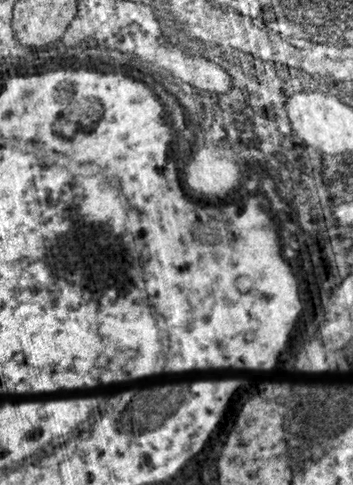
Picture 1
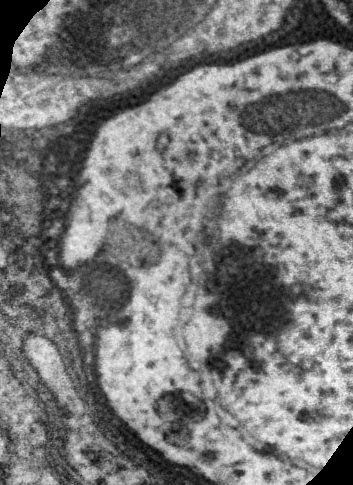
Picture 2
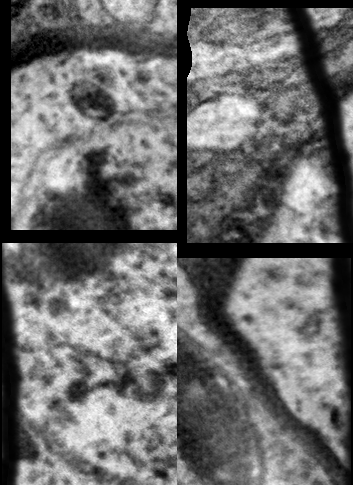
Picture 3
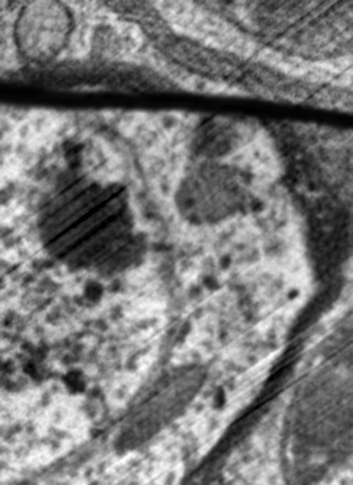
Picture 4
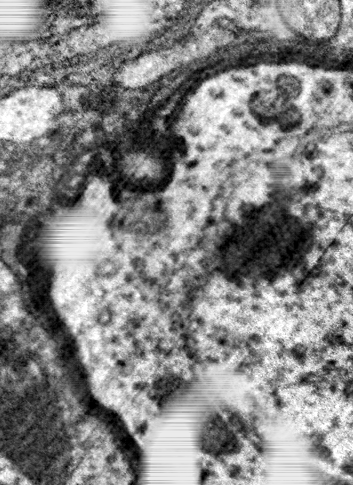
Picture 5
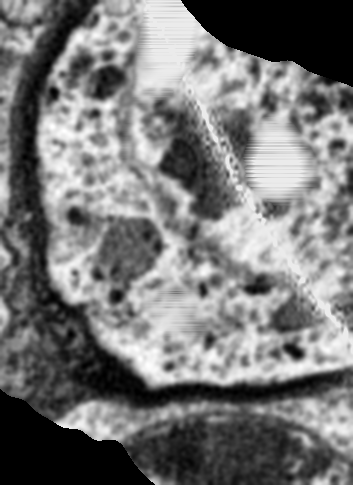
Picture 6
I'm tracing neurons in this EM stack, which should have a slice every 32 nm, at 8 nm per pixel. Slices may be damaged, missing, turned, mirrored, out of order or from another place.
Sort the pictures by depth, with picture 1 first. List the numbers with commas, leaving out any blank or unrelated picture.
1, 5, 2, 3, 4, 6

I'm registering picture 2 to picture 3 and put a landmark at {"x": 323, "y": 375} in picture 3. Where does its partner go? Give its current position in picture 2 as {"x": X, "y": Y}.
{"x": 201, "y": 109}

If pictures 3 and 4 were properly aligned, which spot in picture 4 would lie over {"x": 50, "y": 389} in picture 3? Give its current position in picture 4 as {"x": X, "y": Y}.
{"x": 101, "y": 378}

